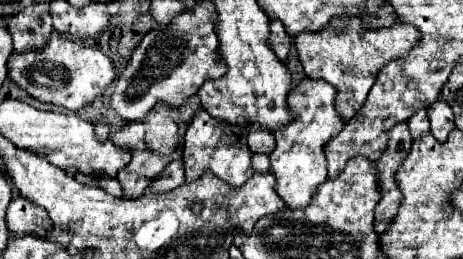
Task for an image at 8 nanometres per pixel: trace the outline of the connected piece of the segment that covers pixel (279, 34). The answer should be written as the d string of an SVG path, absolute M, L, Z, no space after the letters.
M271 21L271 39L269 41L271 41L271 49L277 53L279 61L285 61L287 53L291 49L291 37L285 31L285 27L281 27L281 23Z

